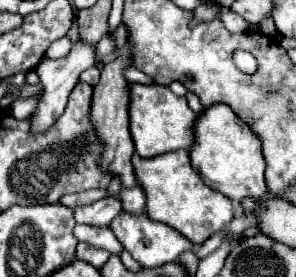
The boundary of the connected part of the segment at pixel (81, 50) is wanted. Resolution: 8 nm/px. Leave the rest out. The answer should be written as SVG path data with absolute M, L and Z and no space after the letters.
M77 41L77 43L73 43L73 47L71 47L71 53L67 55L67 57L63 57L63 59L43 59L41 63L39 63L39 67L35 69L37 73L39 73L39 79L41 79L41 83L43 83L43 95L39 97L39 103L37 103L37 107L35 107L35 111L31 113L31 117L29 117L29 123L31 123L31 133L45 133L47 129L51 129L53 125L55 125L55 121L63 115L63 111L65 111L65 105L67 105L67 97L69 97L69 93L71 93L71 89L77 85L77 77L79 77L79 73L83 73L85 69L89 69L89 67L93 67L93 63L95 63L95 47L91 47L91 45L85 45L83 41Z

